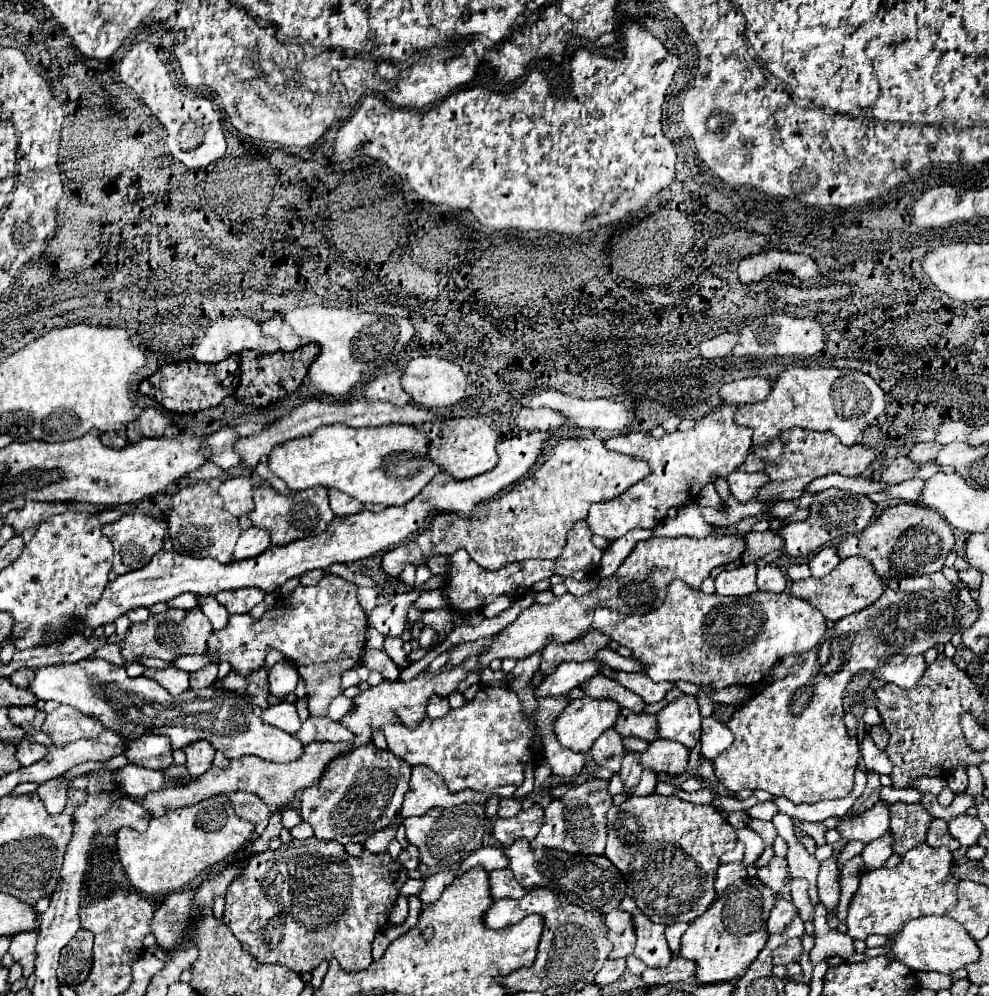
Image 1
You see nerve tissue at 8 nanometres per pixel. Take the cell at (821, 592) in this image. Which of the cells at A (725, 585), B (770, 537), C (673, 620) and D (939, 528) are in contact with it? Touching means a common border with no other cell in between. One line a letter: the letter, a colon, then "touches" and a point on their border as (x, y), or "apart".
A: apart
B: apart
C: touches (809, 603)
D: touches (869, 562)

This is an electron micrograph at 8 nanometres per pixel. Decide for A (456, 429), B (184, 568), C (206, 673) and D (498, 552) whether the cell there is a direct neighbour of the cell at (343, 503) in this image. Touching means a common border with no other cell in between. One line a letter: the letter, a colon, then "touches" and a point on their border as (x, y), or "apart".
A: apart
B: touches (349, 515)
C: apart
D: apart

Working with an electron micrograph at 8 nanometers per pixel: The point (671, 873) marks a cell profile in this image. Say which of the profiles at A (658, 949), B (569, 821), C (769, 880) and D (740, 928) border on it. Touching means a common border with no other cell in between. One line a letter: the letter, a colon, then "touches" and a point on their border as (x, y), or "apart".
A: touches (650, 918)
B: touches (607, 830)
C: apart
D: touches (702, 913)

